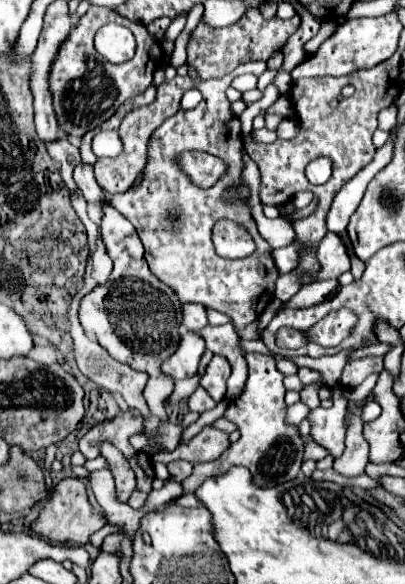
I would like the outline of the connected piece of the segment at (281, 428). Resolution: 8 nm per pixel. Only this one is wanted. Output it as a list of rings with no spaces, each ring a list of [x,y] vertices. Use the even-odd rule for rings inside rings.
[[[246,354],[246,364],[248,364],[248,380],[244,392],[230,402],[224,414],[224,418],[228,418],[238,426],[240,440],[230,444],[230,448],[218,460],[194,466],[192,474],[186,480],[182,480],[184,494],[192,494],[194,488],[202,484],[202,480],[216,476],[220,472],[228,472],[230,466],[246,466],[254,478],[254,484],[258,484],[260,488],[270,488],[294,480],[300,472],[304,440],[298,436],[296,426],[288,426],[284,422],[286,418],[284,384],[282,384],[284,376],[278,372],[272,356]]]

